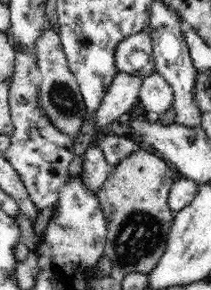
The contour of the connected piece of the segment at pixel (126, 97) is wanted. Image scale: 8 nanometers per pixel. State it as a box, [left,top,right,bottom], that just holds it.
[92,71,144,129]

